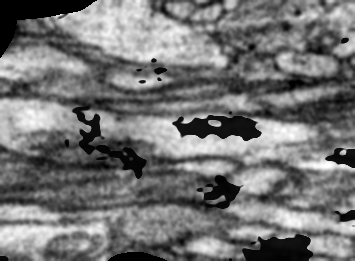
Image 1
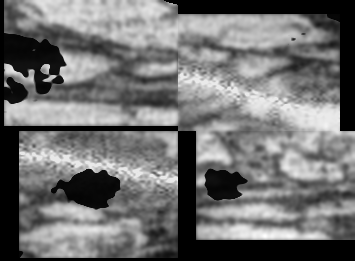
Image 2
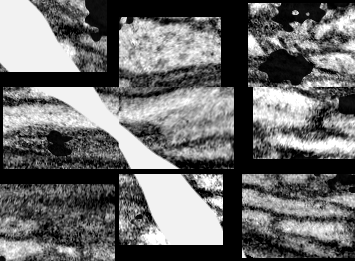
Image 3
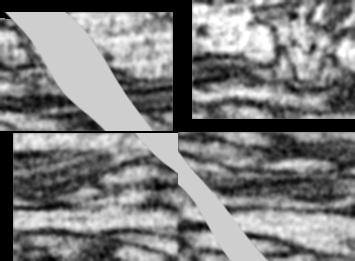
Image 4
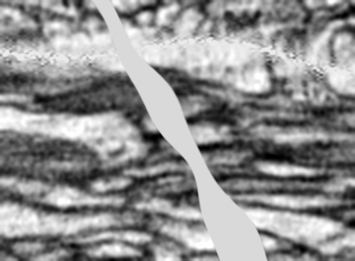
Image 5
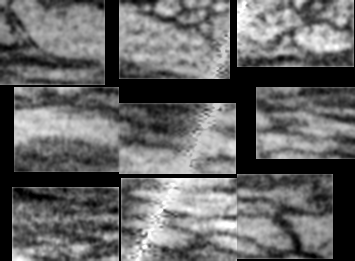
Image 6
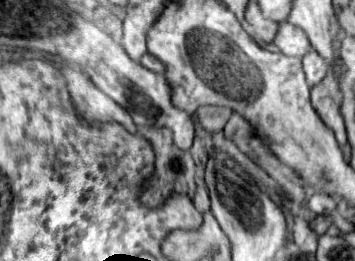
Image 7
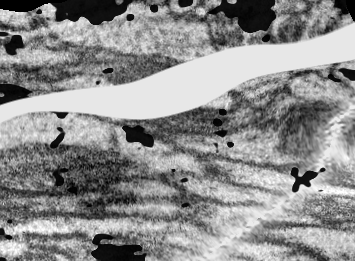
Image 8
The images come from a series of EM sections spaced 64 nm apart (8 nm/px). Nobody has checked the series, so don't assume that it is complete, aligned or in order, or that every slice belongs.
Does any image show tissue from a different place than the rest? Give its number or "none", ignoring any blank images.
7

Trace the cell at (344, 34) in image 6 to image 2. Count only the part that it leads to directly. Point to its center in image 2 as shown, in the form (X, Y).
(302, 168)

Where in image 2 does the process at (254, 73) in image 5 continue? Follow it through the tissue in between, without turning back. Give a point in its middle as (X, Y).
(127, 16)

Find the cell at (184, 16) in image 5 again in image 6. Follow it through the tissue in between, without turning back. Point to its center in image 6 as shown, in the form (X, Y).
(188, 18)

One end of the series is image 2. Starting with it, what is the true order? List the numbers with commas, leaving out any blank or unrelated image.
2, 1, 3, 6, 8, 4, 5

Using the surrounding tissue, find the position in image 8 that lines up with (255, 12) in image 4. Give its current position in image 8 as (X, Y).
(209, 30)

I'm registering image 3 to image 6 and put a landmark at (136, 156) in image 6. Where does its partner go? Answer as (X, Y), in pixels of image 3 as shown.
(144, 109)

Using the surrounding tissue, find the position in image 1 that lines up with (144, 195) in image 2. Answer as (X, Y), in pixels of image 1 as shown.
(119, 200)

